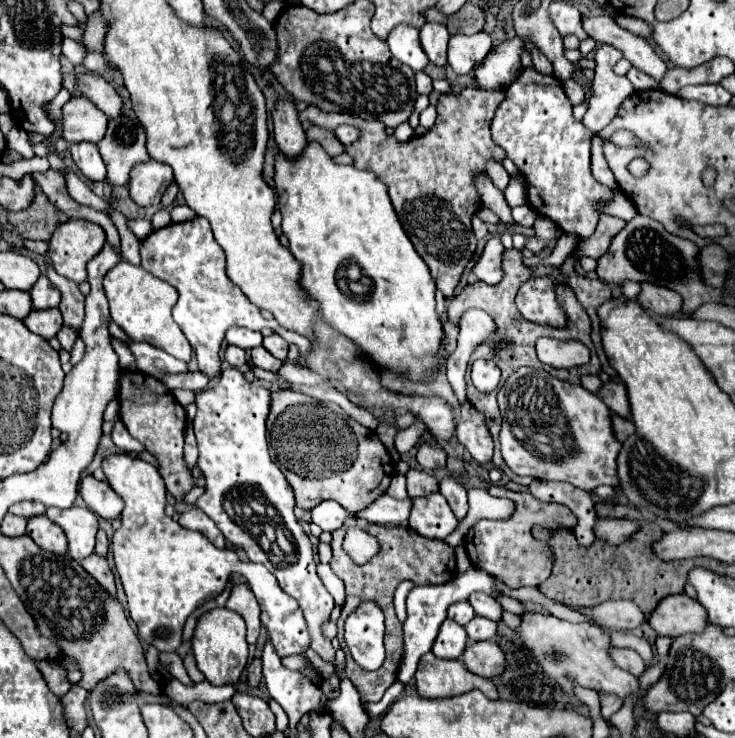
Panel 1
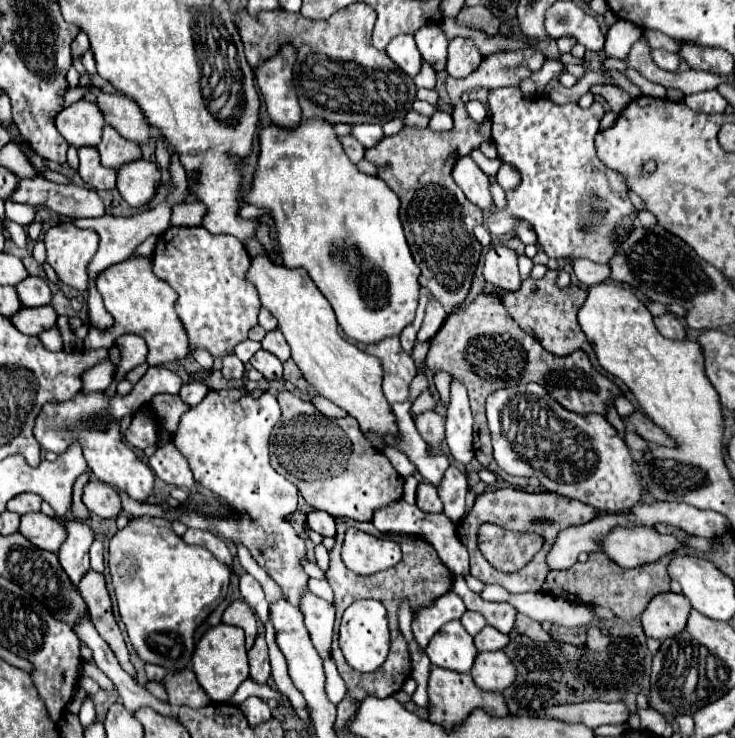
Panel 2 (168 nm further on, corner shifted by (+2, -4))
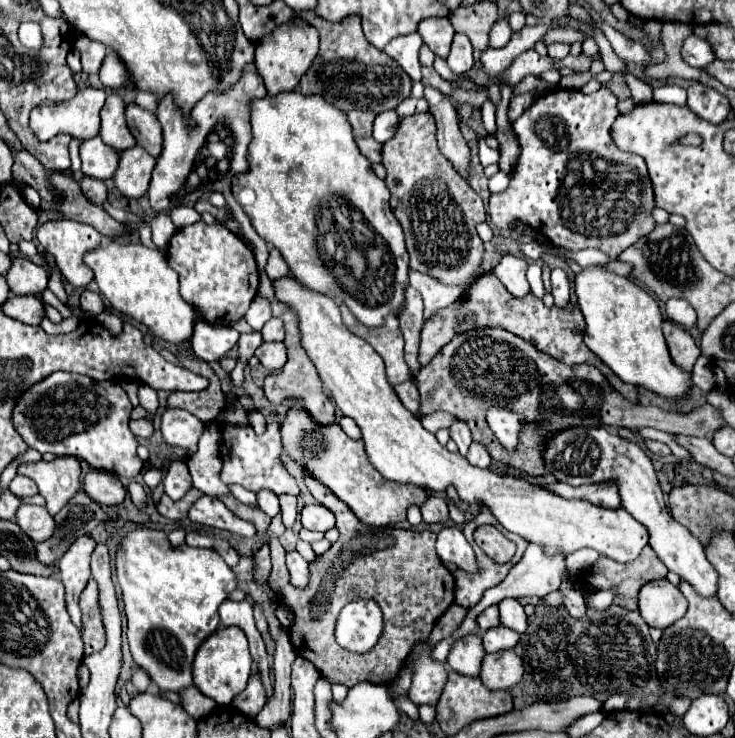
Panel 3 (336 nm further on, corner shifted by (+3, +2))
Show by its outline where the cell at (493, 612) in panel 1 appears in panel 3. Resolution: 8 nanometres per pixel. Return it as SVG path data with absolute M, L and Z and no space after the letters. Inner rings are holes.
M507 598L505 602L499 604L499 612L501 612L501 624L503 626L513 628L519 634L523 634L527 630L527 614L525 614L521 602Z

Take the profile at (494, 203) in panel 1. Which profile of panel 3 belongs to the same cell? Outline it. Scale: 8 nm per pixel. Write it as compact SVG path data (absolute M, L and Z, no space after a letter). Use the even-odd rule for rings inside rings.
M425 86L425 100L431 106L431 114L437 122L437 140L439 150L449 158L449 162L457 168L457 172L469 180L469 146L459 130L459 114L449 96L439 90Z

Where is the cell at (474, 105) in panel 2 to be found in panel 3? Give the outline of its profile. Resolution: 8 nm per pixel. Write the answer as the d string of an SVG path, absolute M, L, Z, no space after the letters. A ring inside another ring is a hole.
M477 135L476 140L479 140L479 158L481 158L481 166L489 166L494 163L499 163L499 150L491 150L491 148L487 148L483 135Z

